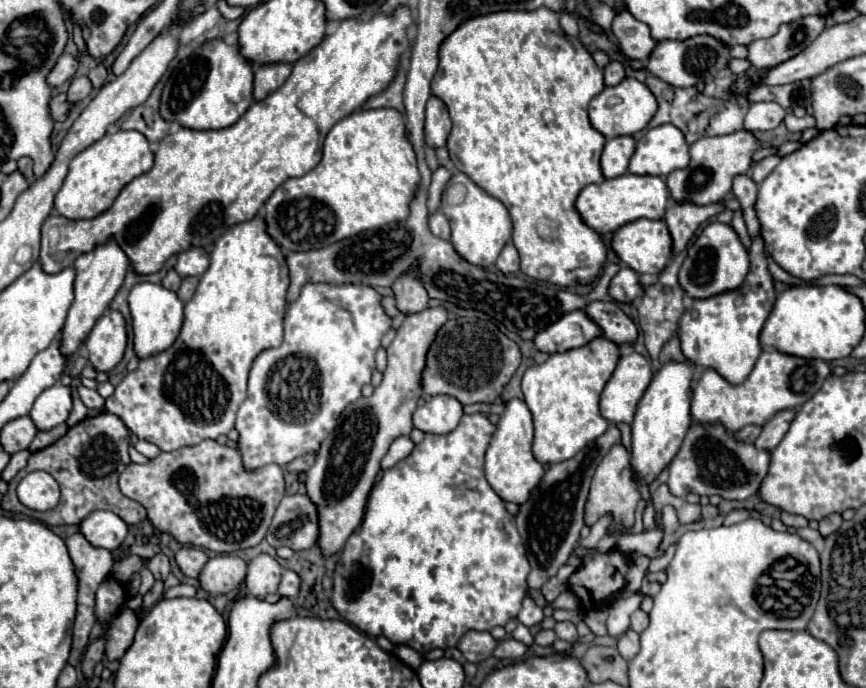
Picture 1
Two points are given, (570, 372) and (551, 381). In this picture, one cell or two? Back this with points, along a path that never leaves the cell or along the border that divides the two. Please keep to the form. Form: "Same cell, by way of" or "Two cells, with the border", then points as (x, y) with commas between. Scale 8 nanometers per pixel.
Same cell, by way of (556, 385)

